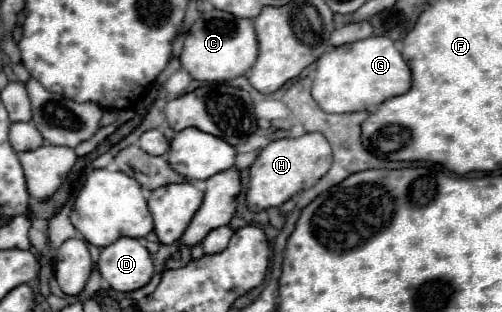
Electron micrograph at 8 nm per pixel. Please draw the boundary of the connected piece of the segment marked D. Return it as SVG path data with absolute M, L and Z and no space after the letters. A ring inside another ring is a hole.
M120 237L112 245L104 247L100 251L98 269L108 285L122 293L144 287L154 275L148 249L140 239L132 237Z

